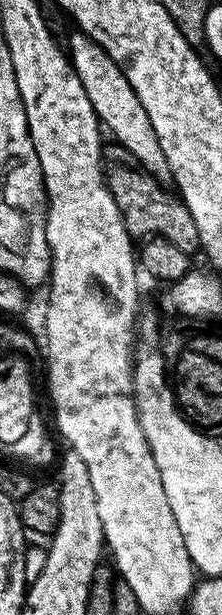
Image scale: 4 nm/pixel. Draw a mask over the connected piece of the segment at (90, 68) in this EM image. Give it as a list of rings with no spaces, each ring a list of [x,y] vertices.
[[[83,31],[73,32],[69,38],[69,44],[67,43],[67,52],[100,123],[113,132],[116,143],[125,147],[143,170],[149,172],[161,183],[170,183],[172,179],[168,160],[161,149],[161,144],[157,141],[157,134],[153,124],[150,123],[149,114],[142,107],[141,100],[137,99],[137,94],[129,84],[129,80],[121,72],[120,66],[99,44]]]

